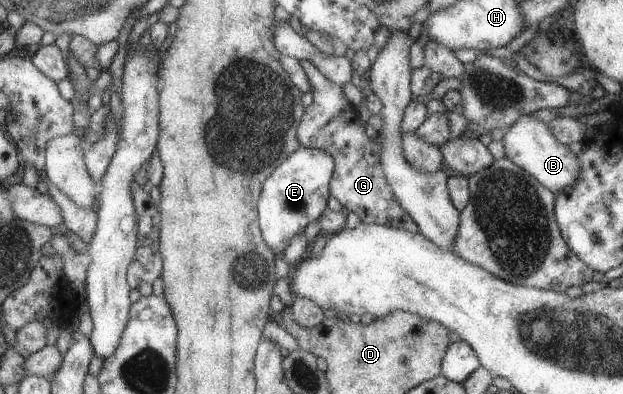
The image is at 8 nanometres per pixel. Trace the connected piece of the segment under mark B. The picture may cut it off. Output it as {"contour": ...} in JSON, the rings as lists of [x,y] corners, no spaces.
{"contour":[[[525,115],[514,125],[504,131],[503,144],[506,157],[519,168],[527,171],[532,178],[554,196],[564,192],[564,188],[572,188],[576,180],[580,180],[580,160],[568,145],[562,144],[550,132],[548,123],[541,122],[534,116]]]}

